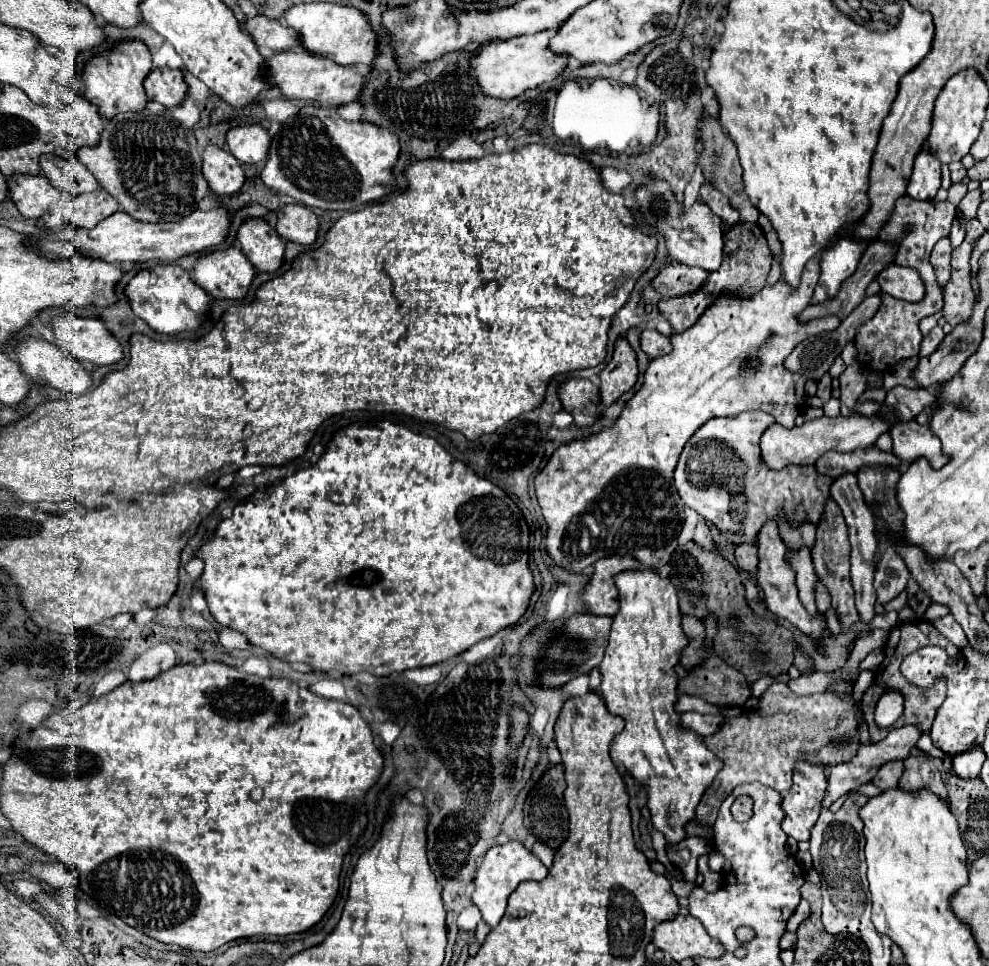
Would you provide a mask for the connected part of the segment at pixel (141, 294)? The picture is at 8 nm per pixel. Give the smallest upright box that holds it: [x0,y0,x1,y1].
[124,265,208,335]

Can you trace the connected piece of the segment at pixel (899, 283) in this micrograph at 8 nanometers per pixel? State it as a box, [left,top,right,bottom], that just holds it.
[876,263,924,301]

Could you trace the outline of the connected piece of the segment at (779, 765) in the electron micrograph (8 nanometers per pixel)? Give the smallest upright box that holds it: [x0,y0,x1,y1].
[698,683,860,825]

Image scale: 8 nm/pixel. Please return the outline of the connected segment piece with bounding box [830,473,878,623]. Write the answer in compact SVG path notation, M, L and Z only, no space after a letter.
M844 473L842 477L834 479L832 487L830 487L830 495L832 499L840 505L842 513L844 513L844 519L846 519L846 525L848 525L848 533L850 533L850 545L852 545L852 551L850 551L850 563L852 563L852 587L856 591L856 609L860 613L860 621L862 623L870 623L876 615L876 593L874 593L874 587L872 587L872 581L874 581L874 571L876 571L876 565L874 565L874 555L876 555L876 525L874 525L874 517L868 509L868 505L864 505L864 497L862 497L862 491L858 489L858 481L856 481L856 475L854 473Z

